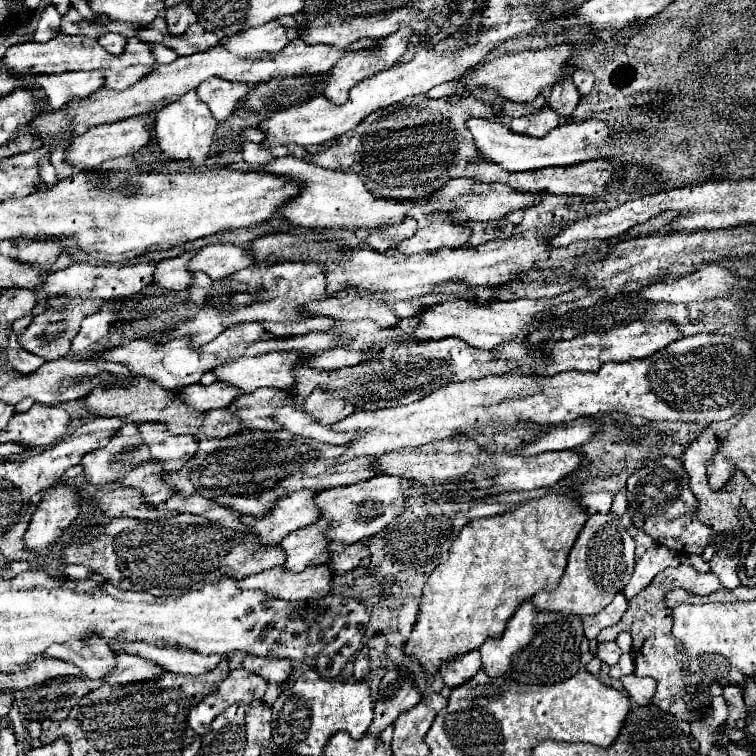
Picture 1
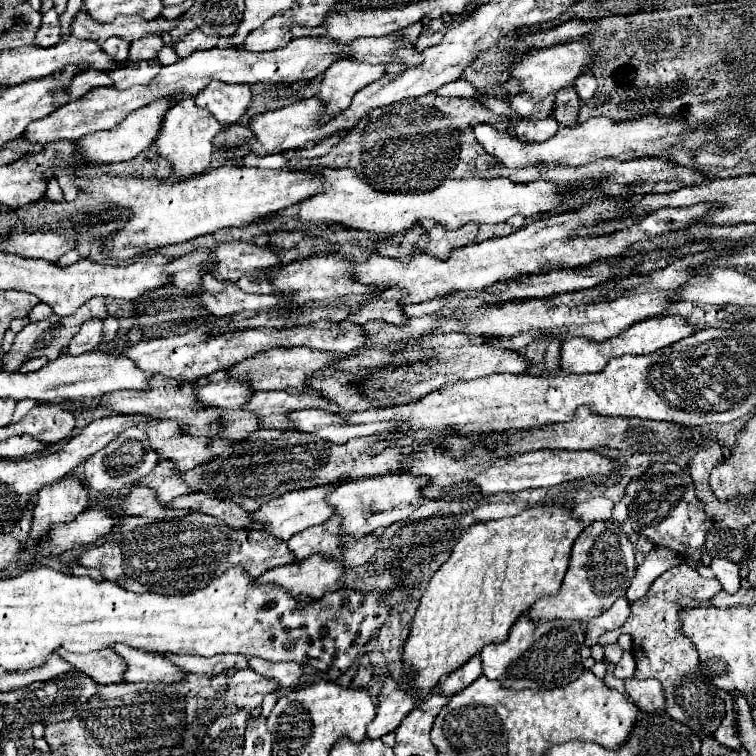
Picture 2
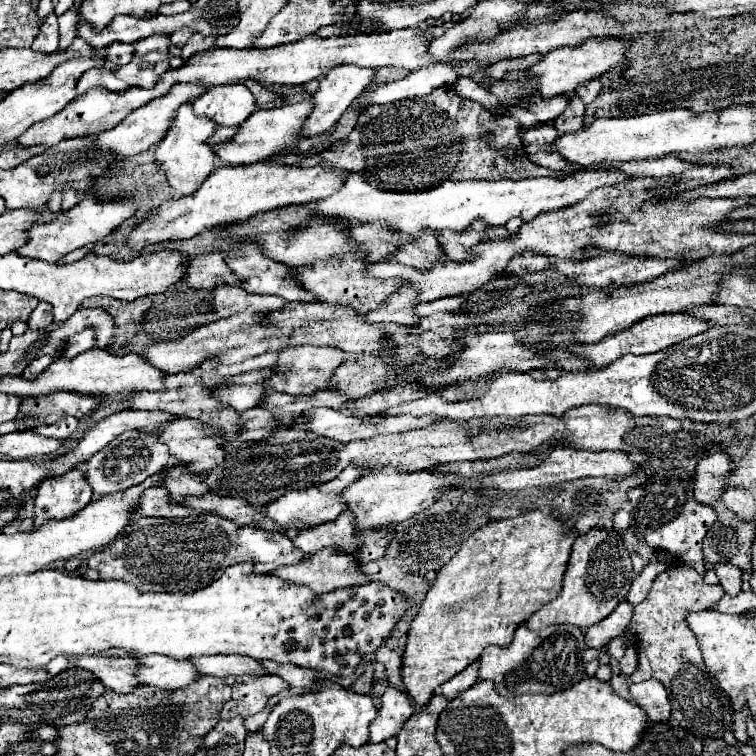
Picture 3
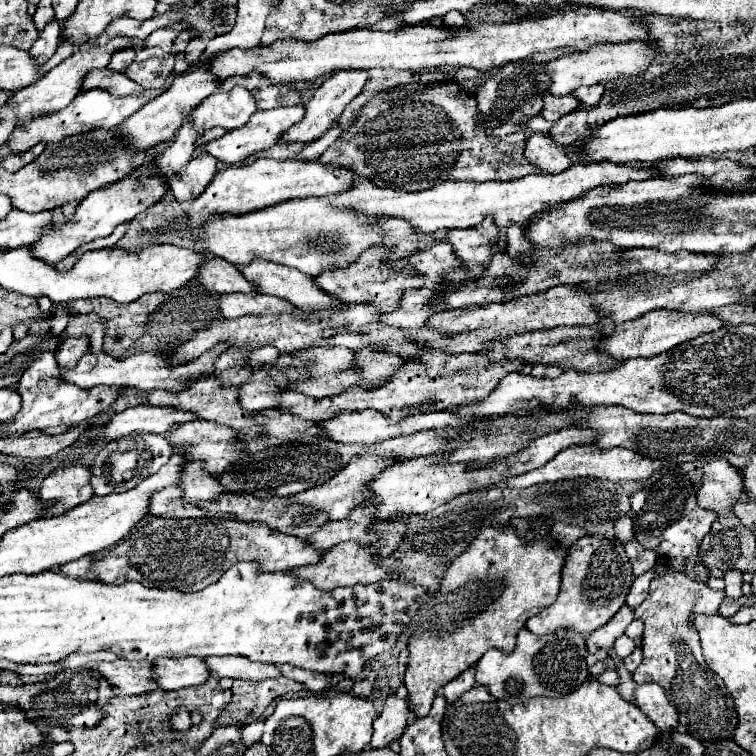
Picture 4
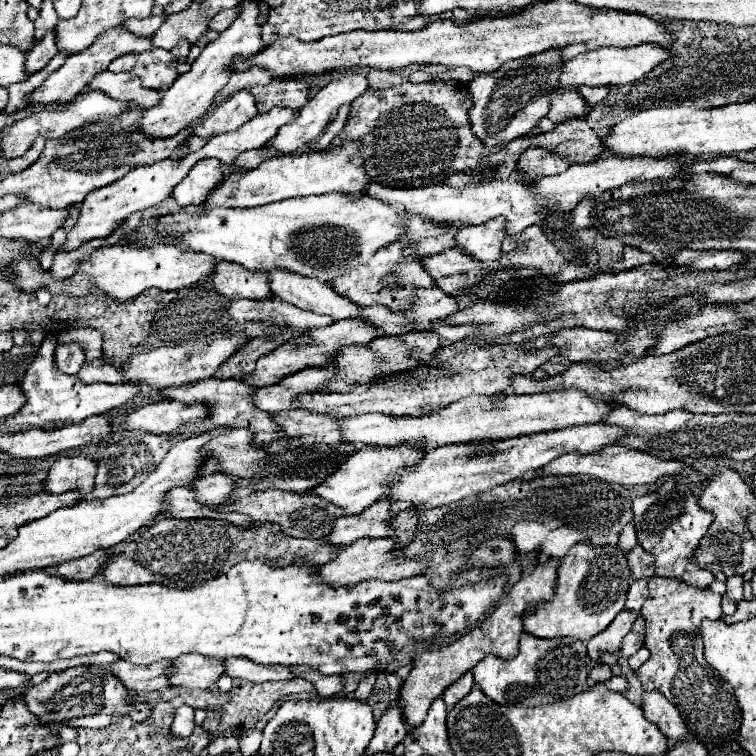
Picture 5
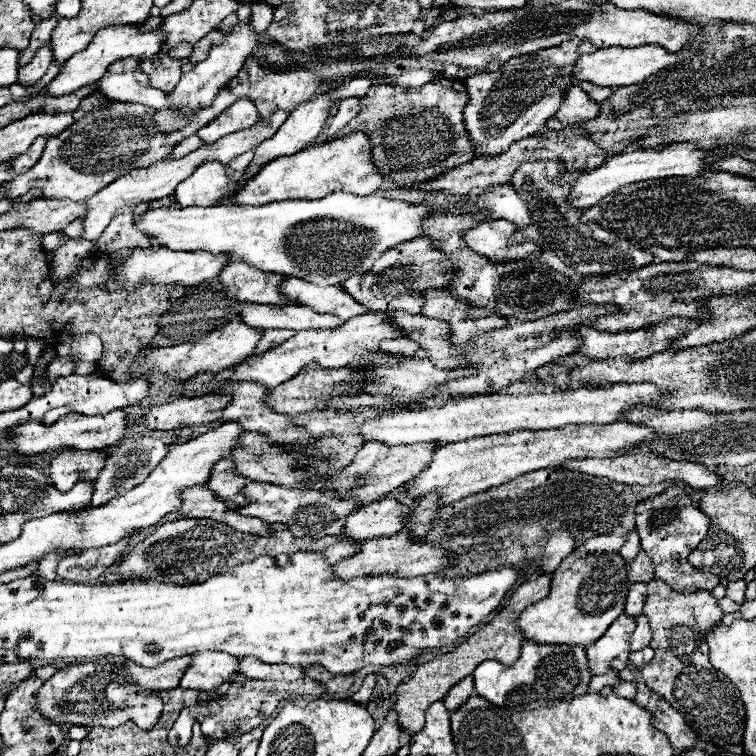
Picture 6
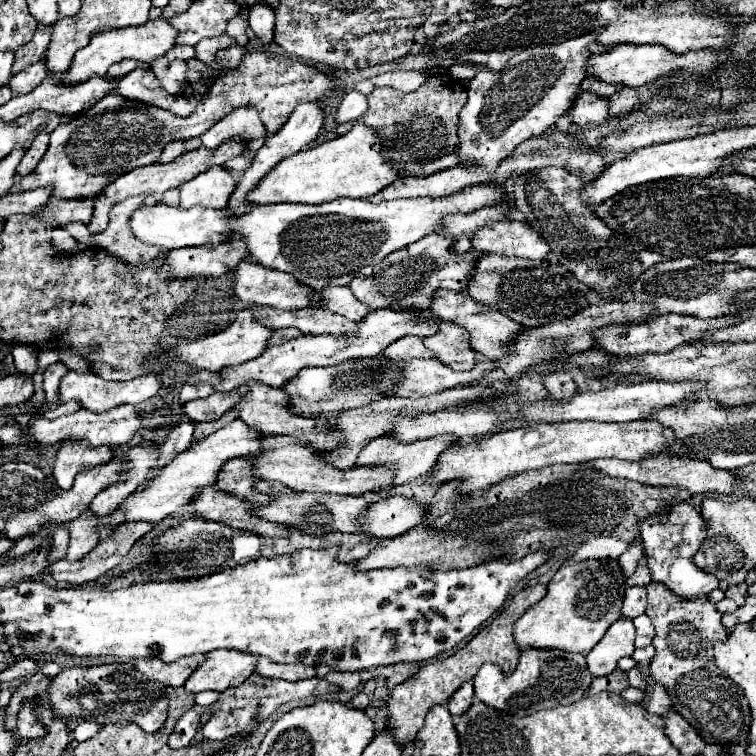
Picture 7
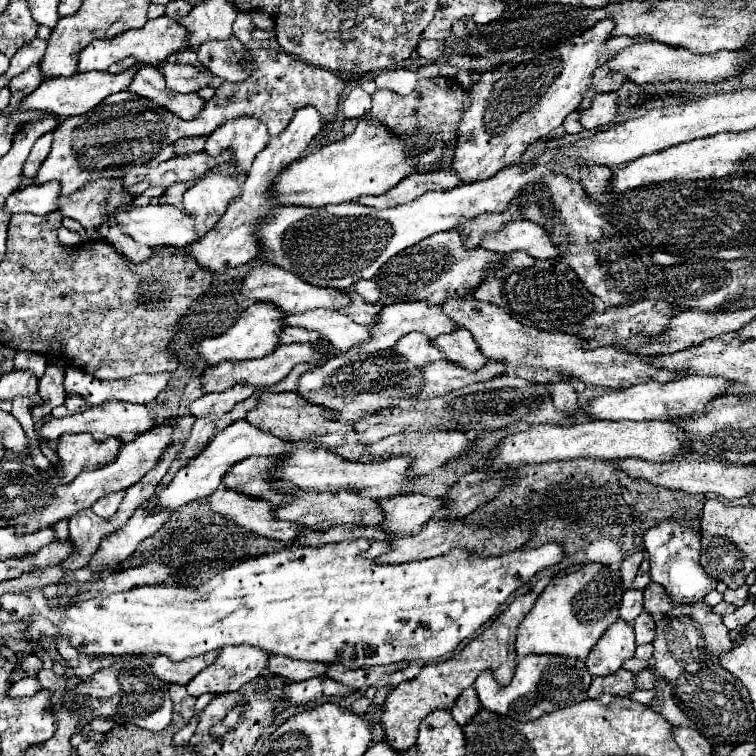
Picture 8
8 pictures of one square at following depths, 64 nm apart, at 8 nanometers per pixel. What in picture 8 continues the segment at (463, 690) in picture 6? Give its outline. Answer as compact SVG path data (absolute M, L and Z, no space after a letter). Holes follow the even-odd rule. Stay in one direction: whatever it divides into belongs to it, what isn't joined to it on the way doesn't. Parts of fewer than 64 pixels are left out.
M466 688L462 692L462 696L458 698L458 702L454 704L454 708L450 710L450 714L452 714L452 718L460 726L464 726L464 724L468 724L478 714L478 710L480 710L480 700L478 700L476 690L474 688Z

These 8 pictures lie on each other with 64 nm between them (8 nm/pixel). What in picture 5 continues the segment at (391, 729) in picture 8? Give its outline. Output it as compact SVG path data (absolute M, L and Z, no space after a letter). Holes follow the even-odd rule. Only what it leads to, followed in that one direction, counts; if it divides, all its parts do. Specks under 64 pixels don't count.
M550 560L550 562L534 562L534 570L530 574L522 574L522 578L518 580L518 584L514 584L508 592L506 604L500 604L480 626L474 628L474 632L470 630L468 634L464 634L462 638L458 638L456 642L452 642L450 646L430 646L426 652L418 654L418 658L414 660L414 668L410 672L410 676L404 680L402 690L400 690L400 702L402 704L402 716L406 720L406 724L420 726L422 720L426 718L426 712L432 704L432 700L440 698L444 694L444 690L456 682L464 672L472 670L484 656L494 654L502 660L510 660L518 654L518 642L520 642L520 634L522 634L522 616L528 608L536 606L538 602L548 602L554 596L554 586L556 586L556 568L558 562Z

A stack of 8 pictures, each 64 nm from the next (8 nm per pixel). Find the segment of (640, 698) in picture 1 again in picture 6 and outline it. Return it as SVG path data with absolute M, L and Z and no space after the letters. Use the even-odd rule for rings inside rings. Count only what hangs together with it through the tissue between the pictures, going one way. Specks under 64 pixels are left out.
M660 698L658 708L652 712L652 716L654 716L654 726L670 738L670 744L676 748L676 752L686 752L696 746L694 730L686 724L686 720L678 710L666 704L666 700Z

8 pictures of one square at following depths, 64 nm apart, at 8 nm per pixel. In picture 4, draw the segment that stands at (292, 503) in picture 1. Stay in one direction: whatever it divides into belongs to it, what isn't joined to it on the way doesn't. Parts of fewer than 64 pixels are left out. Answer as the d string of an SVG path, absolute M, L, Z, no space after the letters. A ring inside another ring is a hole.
M362 456L362 458L352 458L348 462L346 468L342 468L336 476L332 476L332 480L320 484L320 486L314 486L306 492L300 492L296 496L292 496L292 500L296 500L298 504L306 504L306 506L314 506L318 508L320 512L326 512L330 516L330 520L342 520L346 518L356 506L364 504L368 498L370 498L370 490L368 490L368 484L380 474L384 472L388 466L394 464L394 458L392 456Z

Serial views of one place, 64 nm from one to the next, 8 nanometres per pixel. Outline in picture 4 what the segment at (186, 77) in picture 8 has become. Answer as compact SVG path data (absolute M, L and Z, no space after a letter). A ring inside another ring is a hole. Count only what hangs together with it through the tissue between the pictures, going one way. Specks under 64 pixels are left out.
M159 47L142 48L124 74L138 82L142 88L162 88L166 76L174 72L176 58L171 55Z

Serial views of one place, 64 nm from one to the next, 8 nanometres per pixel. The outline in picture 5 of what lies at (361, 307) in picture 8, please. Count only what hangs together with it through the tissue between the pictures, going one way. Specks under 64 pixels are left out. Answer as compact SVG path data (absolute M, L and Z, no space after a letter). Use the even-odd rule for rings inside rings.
M270 270L270 288L276 298L316 314L330 314L338 320L354 318L362 312L358 304L340 296L330 284L320 284L314 278L302 278L294 272Z

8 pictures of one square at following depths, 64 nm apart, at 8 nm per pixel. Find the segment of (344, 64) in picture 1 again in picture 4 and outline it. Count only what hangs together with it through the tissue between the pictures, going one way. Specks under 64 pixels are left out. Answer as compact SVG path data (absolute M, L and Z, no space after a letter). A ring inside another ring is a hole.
M340 70L340 72L332 74L328 80L324 80L324 84L314 92L310 102L304 106L306 112L304 112L302 122L294 124L288 132L284 132L280 136L280 144L294 144L294 142L308 144L308 142L320 138L324 132L328 132L334 126L334 122L340 118L340 114L346 108L346 104L350 104L362 92L362 88L364 88L362 80L364 78L366 76L362 74L362 70Z

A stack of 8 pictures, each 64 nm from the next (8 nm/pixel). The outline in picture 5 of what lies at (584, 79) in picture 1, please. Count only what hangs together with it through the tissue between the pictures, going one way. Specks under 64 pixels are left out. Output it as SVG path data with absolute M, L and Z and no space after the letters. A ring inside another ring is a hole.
M580 86L578 88L578 92L586 98L586 102L590 104L590 106L594 106L594 104L598 104L606 94L608 94L608 88L606 86L600 86L600 88L592 88L592 86Z

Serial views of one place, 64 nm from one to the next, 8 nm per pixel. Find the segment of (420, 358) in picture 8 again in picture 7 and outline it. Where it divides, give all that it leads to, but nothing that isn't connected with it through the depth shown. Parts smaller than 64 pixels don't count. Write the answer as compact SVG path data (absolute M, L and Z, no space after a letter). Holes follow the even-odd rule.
M404 336L394 344L390 344L390 348L386 348L382 354L400 362L406 362L412 358L436 358L436 354L424 346L420 336Z

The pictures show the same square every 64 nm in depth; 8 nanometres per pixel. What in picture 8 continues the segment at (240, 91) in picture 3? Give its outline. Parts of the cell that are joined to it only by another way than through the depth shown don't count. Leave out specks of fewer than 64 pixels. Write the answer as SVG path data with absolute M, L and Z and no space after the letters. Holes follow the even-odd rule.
M240 118L218 126L206 142L206 152L210 156L220 156L222 152L232 150L232 162L238 164L240 174L246 176L256 154L264 150L268 142L270 134L260 120Z

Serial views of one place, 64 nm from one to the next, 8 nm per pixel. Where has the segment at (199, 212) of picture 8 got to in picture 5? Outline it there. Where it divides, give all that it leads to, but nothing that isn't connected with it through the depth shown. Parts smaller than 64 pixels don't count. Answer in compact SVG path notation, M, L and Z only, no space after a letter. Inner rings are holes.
M206 158L200 160L190 172L188 176L174 188L172 196L180 206L200 206L206 202L208 194L222 184L224 174L220 168L220 162L214 158Z

